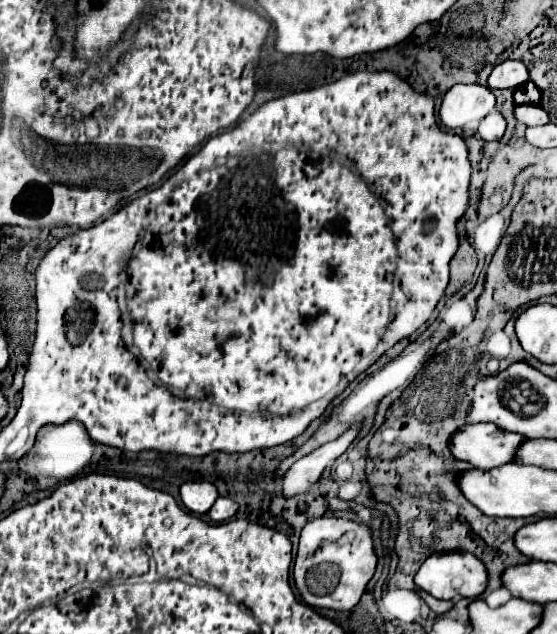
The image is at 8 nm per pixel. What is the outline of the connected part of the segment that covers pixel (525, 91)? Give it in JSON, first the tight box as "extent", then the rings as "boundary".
{"extent":[515,81,541,105],"boundary":[[[533,81],[523,83],[521,87],[515,89],[515,103],[517,103],[517,105],[523,105],[523,103],[537,105],[537,103],[539,103],[539,97],[541,97],[541,93],[539,93],[539,89],[535,87]]]}

